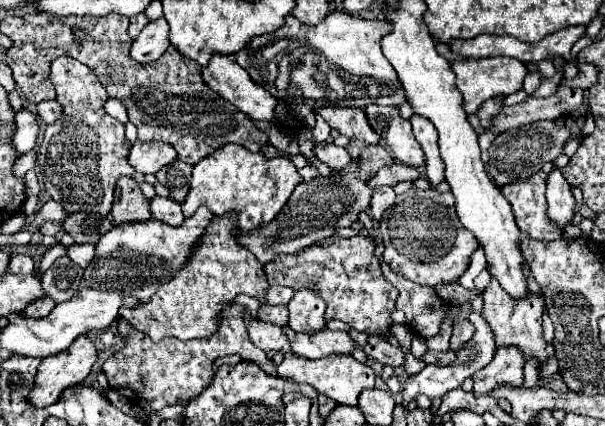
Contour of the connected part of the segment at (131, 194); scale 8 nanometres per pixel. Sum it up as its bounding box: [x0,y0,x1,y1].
[111,177,151,225]

